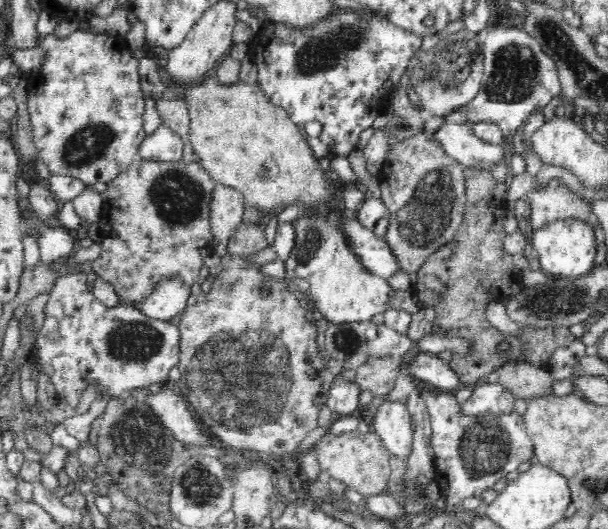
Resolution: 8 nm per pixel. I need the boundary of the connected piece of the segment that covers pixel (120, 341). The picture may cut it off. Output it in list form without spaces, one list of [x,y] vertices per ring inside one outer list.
[[[84,269],[79,274],[58,278],[55,288],[48,294],[48,302],[44,308],[45,320],[37,336],[33,361],[45,370],[55,386],[58,398],[69,402],[70,406],[78,404],[81,392],[95,382],[99,390],[109,389],[113,396],[122,396],[133,388],[149,387],[153,383],[168,384],[169,372],[177,365],[180,358],[181,332],[174,322],[151,320],[139,311],[139,307],[127,304],[109,310],[87,289],[87,276]]]

